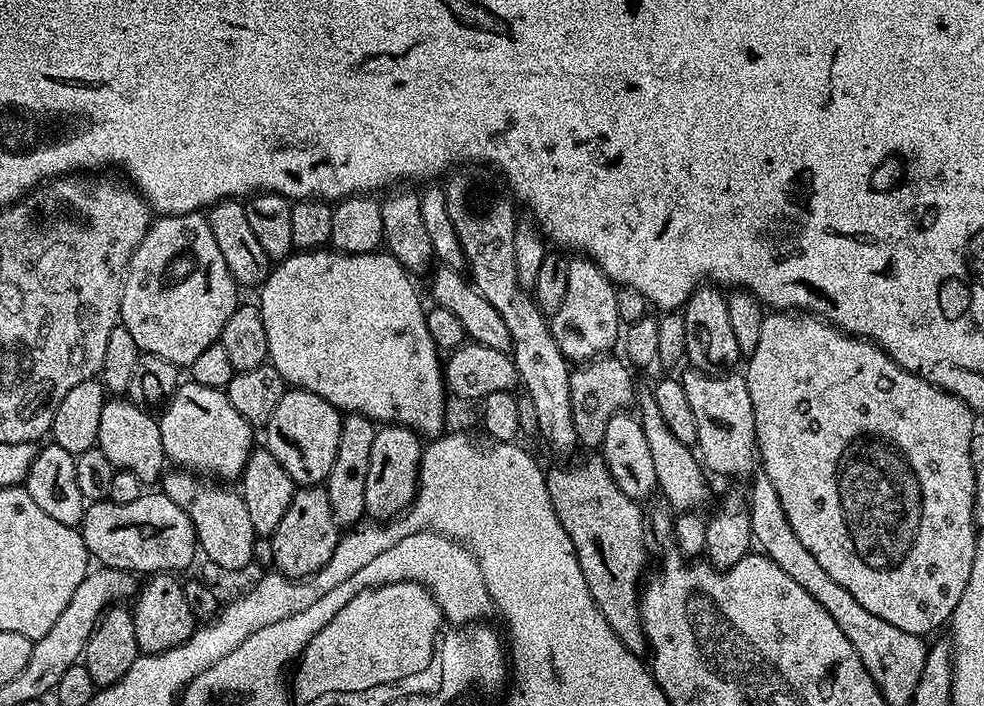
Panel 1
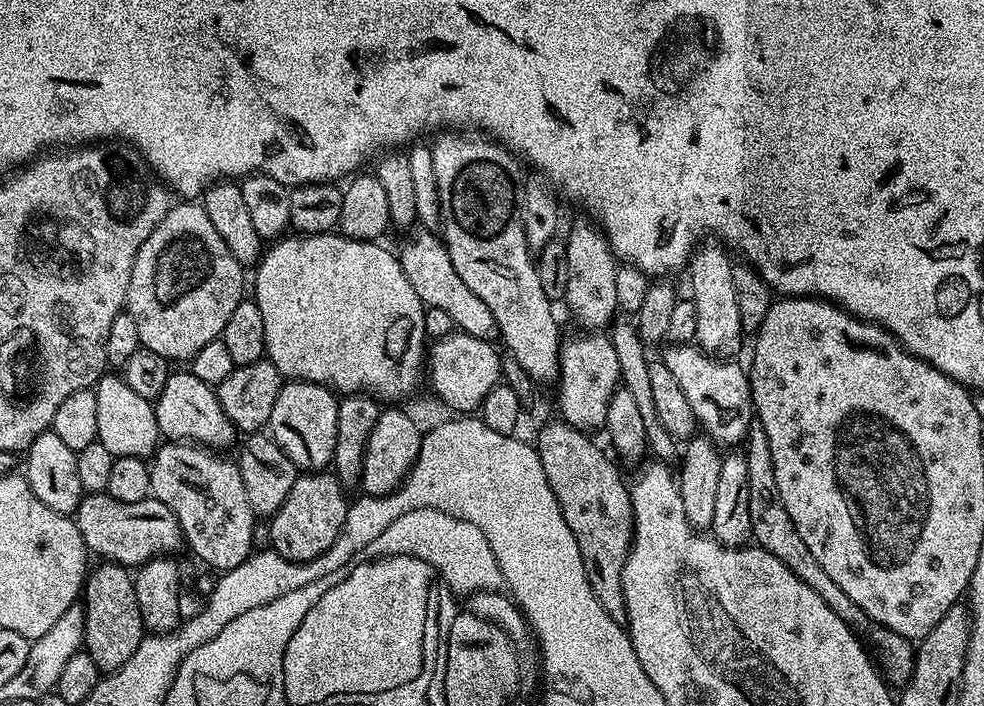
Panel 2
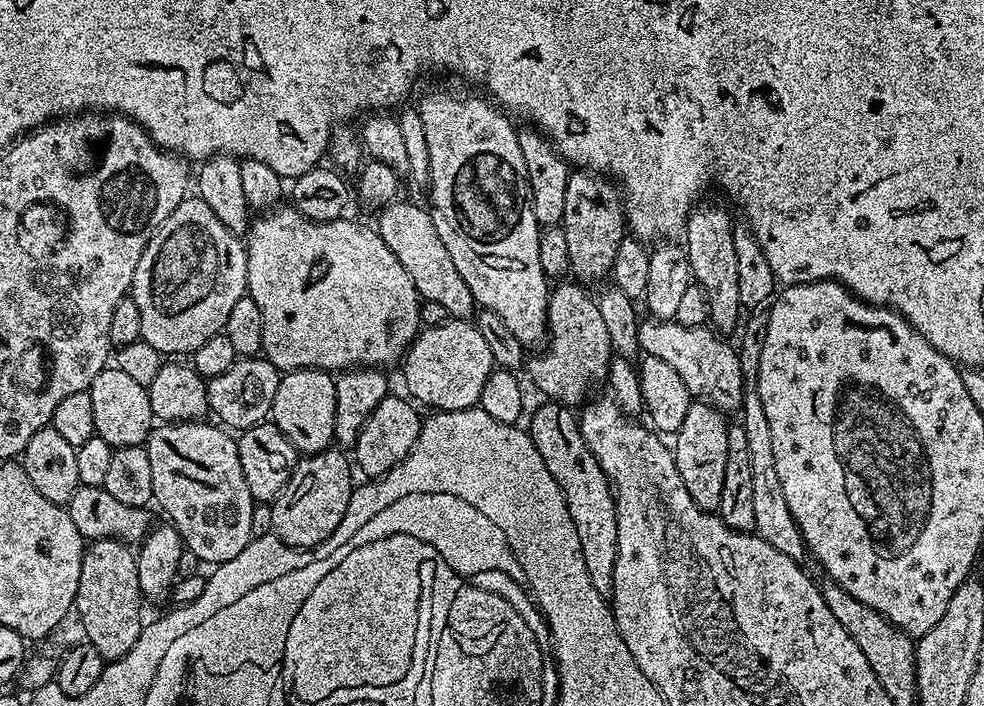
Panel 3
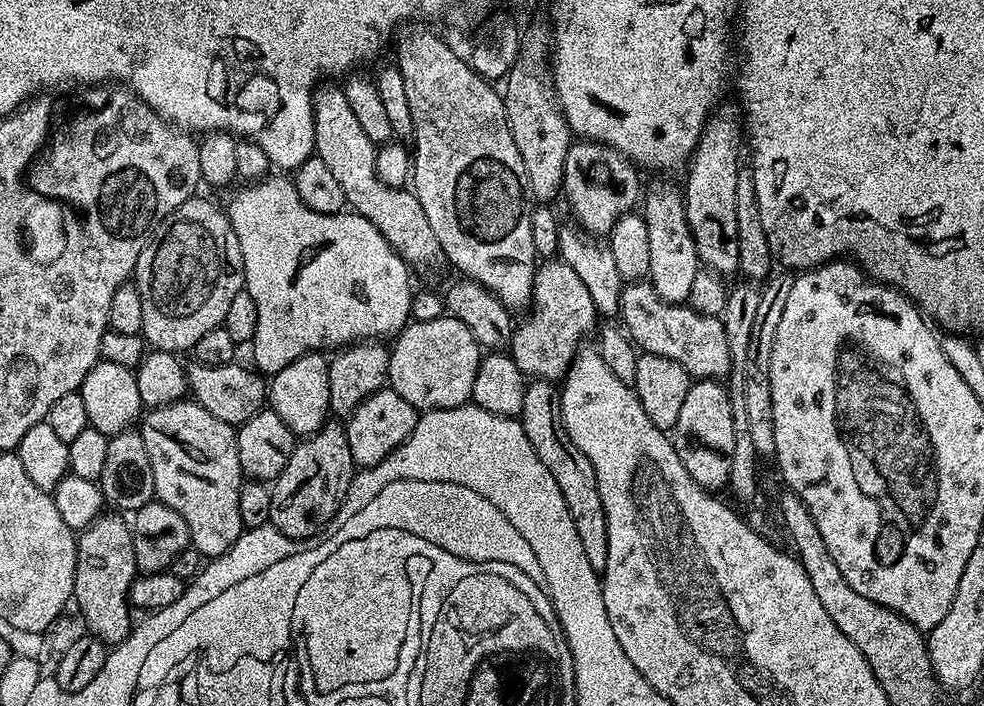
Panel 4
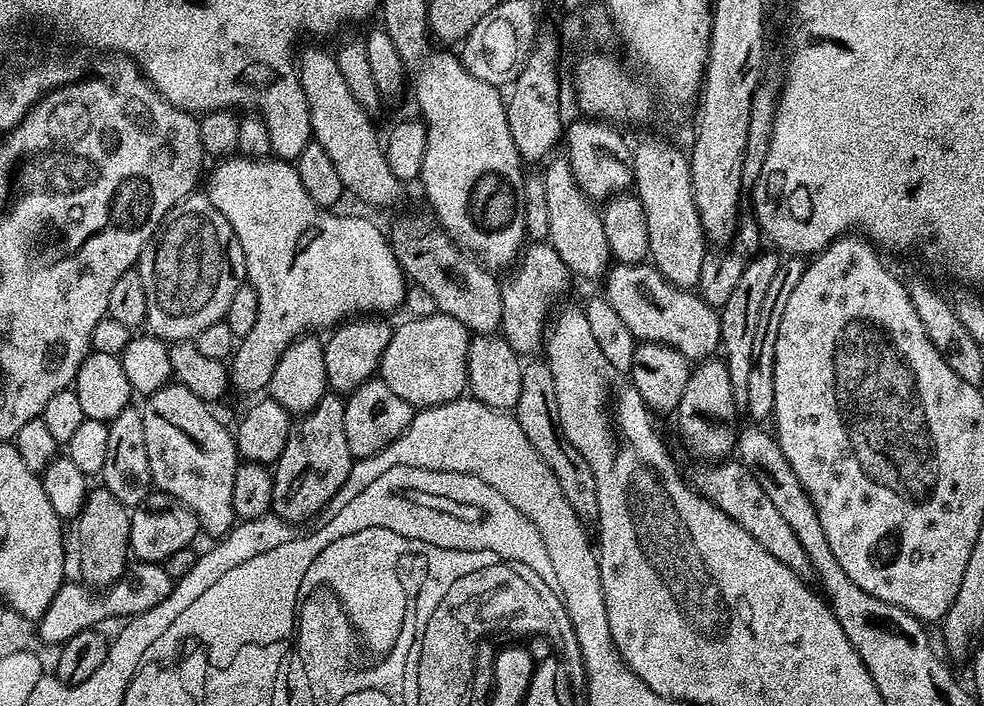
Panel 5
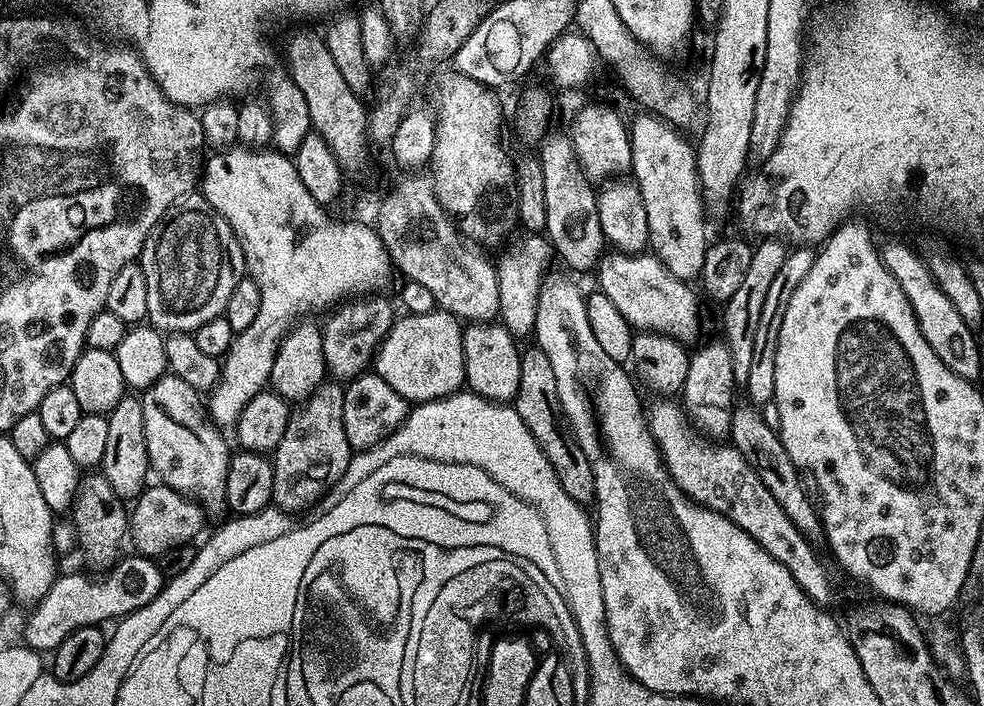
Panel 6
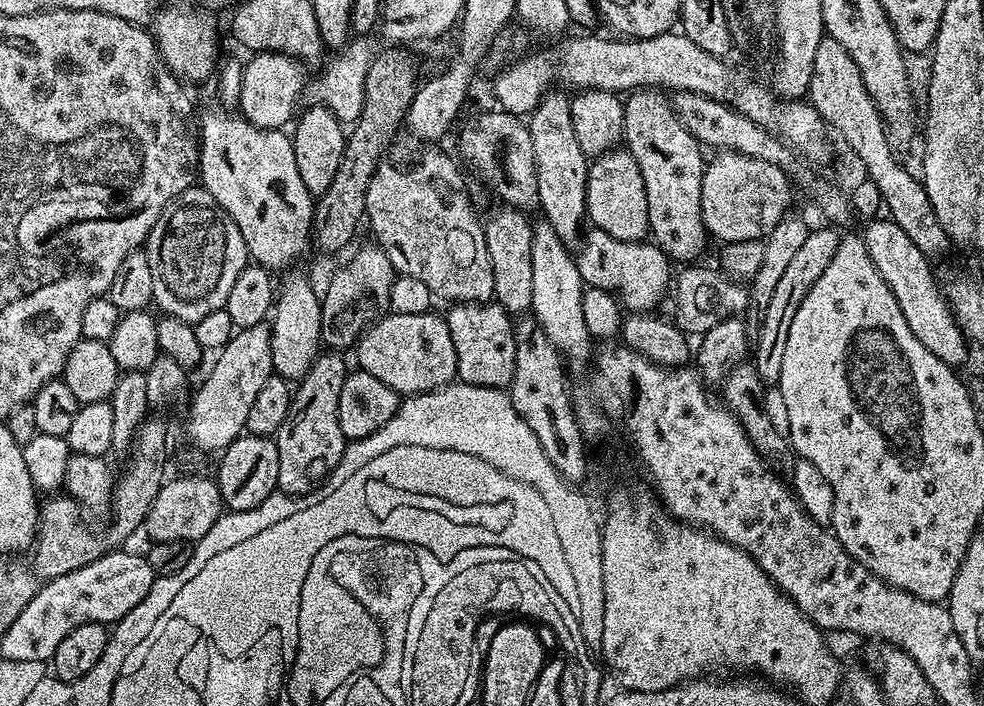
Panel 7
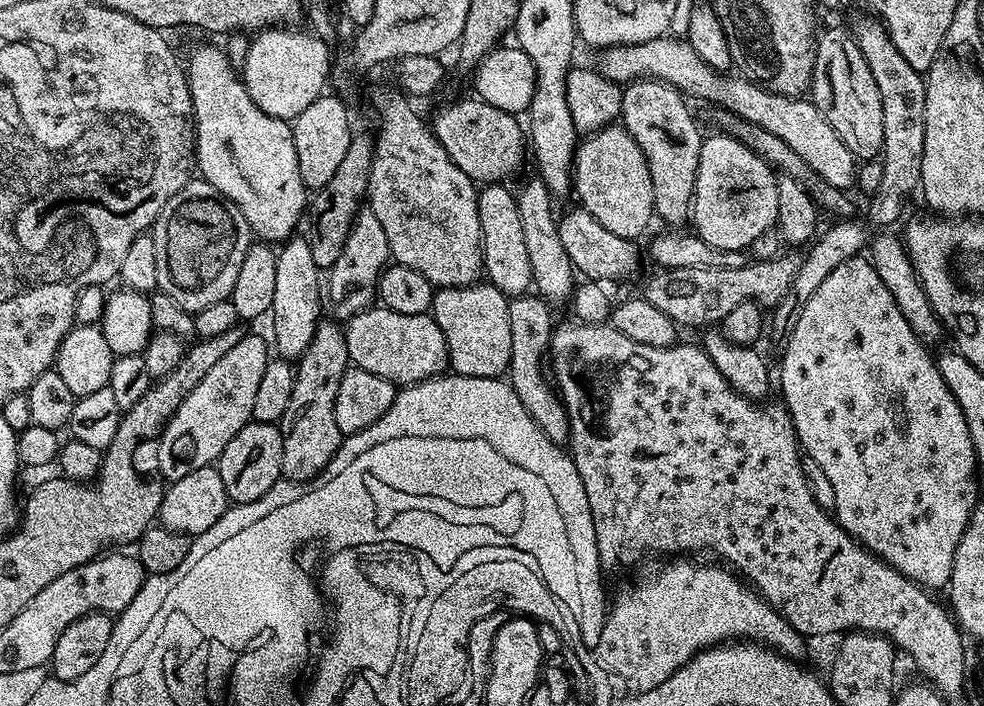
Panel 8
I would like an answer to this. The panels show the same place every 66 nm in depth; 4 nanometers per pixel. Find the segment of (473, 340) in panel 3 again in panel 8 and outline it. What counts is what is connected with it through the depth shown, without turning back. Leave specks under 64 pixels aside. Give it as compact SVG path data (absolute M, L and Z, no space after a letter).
M373 306L347 321L344 337L349 361L355 367L370 370L370 374L378 374L378 378L386 378L397 386L421 384L423 380L441 375L449 367L446 338L431 314L398 314L383 306Z

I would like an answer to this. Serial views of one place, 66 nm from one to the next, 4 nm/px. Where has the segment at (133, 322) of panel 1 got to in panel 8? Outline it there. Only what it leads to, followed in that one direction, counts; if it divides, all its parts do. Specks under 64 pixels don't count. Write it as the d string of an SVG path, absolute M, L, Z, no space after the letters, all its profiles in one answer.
M193 178L186 186L182 186L182 190L178 190L178 194L174 194L158 214L150 235L154 238L154 255L158 257L157 289L170 294L170 298L174 298L178 306L195 314L206 306L214 306L214 302L222 302L231 297L242 258L246 258L250 229L246 218L242 218L242 210L238 210L236 203L214 190L210 182L203 178Z

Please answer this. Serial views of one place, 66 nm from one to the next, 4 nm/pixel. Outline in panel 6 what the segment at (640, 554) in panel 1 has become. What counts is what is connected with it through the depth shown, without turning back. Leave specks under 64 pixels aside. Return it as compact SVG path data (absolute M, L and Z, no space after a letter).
M526 347L520 353L522 374L518 378L518 394L514 407L518 418L526 422L526 430L534 434L534 442L546 454L550 466L554 466L554 474L558 474L558 482L570 498L585 506L591 505L596 499L594 490L594 470L590 470L590 458L582 454L582 446L578 446L568 421L564 419L562 402L558 402L558 382L554 378L554 366L550 366L550 358L541 348Z

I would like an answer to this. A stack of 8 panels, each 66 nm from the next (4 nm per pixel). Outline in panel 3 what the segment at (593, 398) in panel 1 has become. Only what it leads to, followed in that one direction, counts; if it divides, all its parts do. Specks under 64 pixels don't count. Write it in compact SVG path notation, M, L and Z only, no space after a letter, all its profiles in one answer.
M560 282L551 289L546 333L548 349L533 360L531 357L526 364L526 376L536 383L537 390L544 398L558 404L583 405L589 399L588 391L599 380L601 383L608 378L608 364L614 355L610 333L602 323L599 303L588 297L588 291L576 282Z

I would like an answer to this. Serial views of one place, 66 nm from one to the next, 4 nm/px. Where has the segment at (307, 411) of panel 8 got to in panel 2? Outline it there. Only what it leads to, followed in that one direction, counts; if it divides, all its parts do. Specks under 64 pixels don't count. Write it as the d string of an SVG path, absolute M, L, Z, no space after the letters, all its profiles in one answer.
M331 471L305 472L297 477L297 480L283 493L285 502L281 508L270 516L270 548L282 558L305 565L317 560L319 556L326 555L330 546L334 546L334 542L340 537L340 531L344 528L350 502L348 498L344 498L346 488Z

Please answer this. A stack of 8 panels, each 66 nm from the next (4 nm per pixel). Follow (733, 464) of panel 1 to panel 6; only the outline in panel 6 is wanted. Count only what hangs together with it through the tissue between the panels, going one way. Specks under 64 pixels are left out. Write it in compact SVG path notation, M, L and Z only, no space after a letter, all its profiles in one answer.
M619 250L609 251L607 254L604 254L600 257L600 263L596 265L594 269L594 275L596 275L596 280L598 283L599 291L606 294L606 298L610 298L610 302L614 302L614 306L618 306L618 311L622 313L622 318L626 318L626 322L631 324L633 329L643 330L645 332L661 332L666 334L670 338L681 342L689 342L700 332L700 306L696 302L696 296L692 293L692 286L689 283L686 283L683 280L678 279L674 274L670 274L670 270L666 270L666 266L657 258L651 254L633 254L630 252L621 252Z

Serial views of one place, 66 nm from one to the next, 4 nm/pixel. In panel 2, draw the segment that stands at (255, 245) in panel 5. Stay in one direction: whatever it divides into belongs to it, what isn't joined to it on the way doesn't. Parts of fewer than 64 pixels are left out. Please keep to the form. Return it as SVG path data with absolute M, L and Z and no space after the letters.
M333 230L322 234L288 234L275 241L272 248L263 253L259 263L255 265L256 293L254 299L258 310L262 310L262 326L266 326L264 350L267 359L277 368L281 376L289 381L309 380L311 384L325 384L337 394L367 394L380 402L404 402L408 395L416 388L420 376L426 372L426 337L424 335L424 304L414 294L414 286L406 278L402 270L397 253L387 252L383 243L371 240L352 240L348 236L341 236L339 231Z

